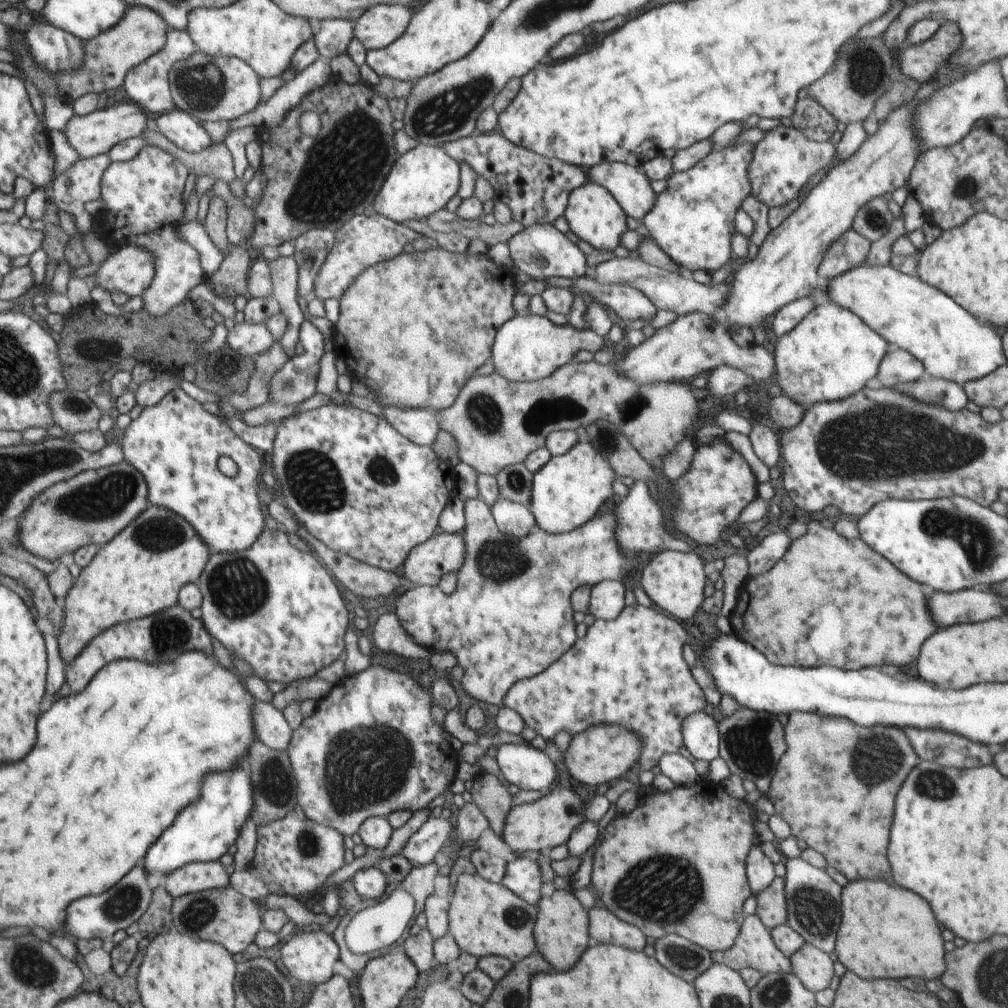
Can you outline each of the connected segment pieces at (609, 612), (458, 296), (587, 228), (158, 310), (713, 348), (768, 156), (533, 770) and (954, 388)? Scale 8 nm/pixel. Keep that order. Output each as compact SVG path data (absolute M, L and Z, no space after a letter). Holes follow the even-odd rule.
M603 580L596 583L591 588L588 613L596 619L614 620L626 606L625 590L626 586L618 581Z
M441 247L438 248L438 250L426 252L414 251L411 254L403 252L396 258L380 261L368 267L351 282L340 300L340 317L334 325L332 338L334 350L338 357L340 356L346 362L349 376L363 382L379 395L377 402L382 407L428 409L433 412L450 408L468 379L488 358L491 358L499 328L515 316L513 298L517 290L514 272L508 272L505 268L496 265L486 255L451 253ZM440 282L444 288L442 296L452 298L452 304L446 306L444 310L452 308L450 326L458 322L456 332L462 344L456 346L458 350L456 348L410 348L414 346L410 328L414 328L416 320L422 320L422 318L430 320L430 312L424 316L426 310L440 308Z
M586 182L575 188L569 196L568 204L563 214L572 230L580 240L585 240L598 250L613 251L620 245L620 238L626 227L627 214L622 210L612 193L604 186Z
M146 145L134 158L111 162L101 180L101 198L107 207L100 217L104 217L102 222L116 225L115 244L144 247L155 256L154 282L142 294L144 307L155 316L166 314L177 304L184 304L188 292L207 278L198 252L186 241L176 238L176 226L184 214L180 198L188 171L167 150Z
M701 312L678 315L674 322L656 329L653 336L645 338L639 346L633 347L616 368L627 379L644 384L688 382L722 365L740 369L740 372L751 375L756 381L769 380L770 376L775 376L772 352L768 352L762 345L742 348L732 340L727 330L717 323L716 319Z
M780 125L769 130L764 139L754 145L753 157L748 167L752 195L765 202L769 208L784 206L798 198L798 190L816 172L825 168L827 172L838 163L845 161L837 152L836 144L829 141L811 141L794 127Z
M521 736L494 747L492 753L499 766L499 776L520 789L547 792L558 776L556 761Z
M928 375L918 379L914 388L906 393L920 402L939 404L949 411L959 411L969 400L963 385Z

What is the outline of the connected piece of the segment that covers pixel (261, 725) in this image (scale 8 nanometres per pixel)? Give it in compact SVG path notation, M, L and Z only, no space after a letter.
M258 701L256 708L255 735L271 752L286 751L291 739L292 730L288 726L283 712L274 708L272 703Z

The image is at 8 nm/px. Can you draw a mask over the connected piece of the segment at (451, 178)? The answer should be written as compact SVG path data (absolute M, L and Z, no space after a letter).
M418 144L398 158L377 192L372 212L397 223L425 220L430 214L446 208L459 186L460 165L443 148Z

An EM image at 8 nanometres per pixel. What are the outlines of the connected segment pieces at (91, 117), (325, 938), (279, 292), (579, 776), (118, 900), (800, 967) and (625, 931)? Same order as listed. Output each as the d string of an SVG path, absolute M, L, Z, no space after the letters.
M109 101L94 112L84 116L74 115L65 128L68 142L75 148L80 158L85 159L102 153L110 152L111 148L125 140L140 137L146 130L146 122L152 116L140 108L134 101L113 102Z
M303 928L280 952L286 972L303 988L311 989L335 975L334 962L339 959L339 950L333 936L327 933Z
M278 257L267 264L272 283L272 296L279 302L281 312L287 316L287 331L280 339L284 352L293 357L299 342L299 328L304 321L301 306L298 305L298 266L294 257Z
M597 724L573 736L568 750L563 752L564 764L571 780L600 786L626 775L637 764L642 747L641 738L634 731L620 725Z
M141 864L140 868L136 868L136 872L128 872L124 880L120 880L116 886L103 892L102 895L88 896L88 900L76 900L63 926L77 940L112 939L117 930L121 928L126 930L134 922L138 922L154 899L154 889L148 886L149 875L150 873Z
M804 943L792 956L791 970L813 993L828 989L834 976L834 962L828 953L812 943Z
M606 907L589 910L589 936L592 944L618 945L630 950L644 950L645 934L636 926L616 918Z

